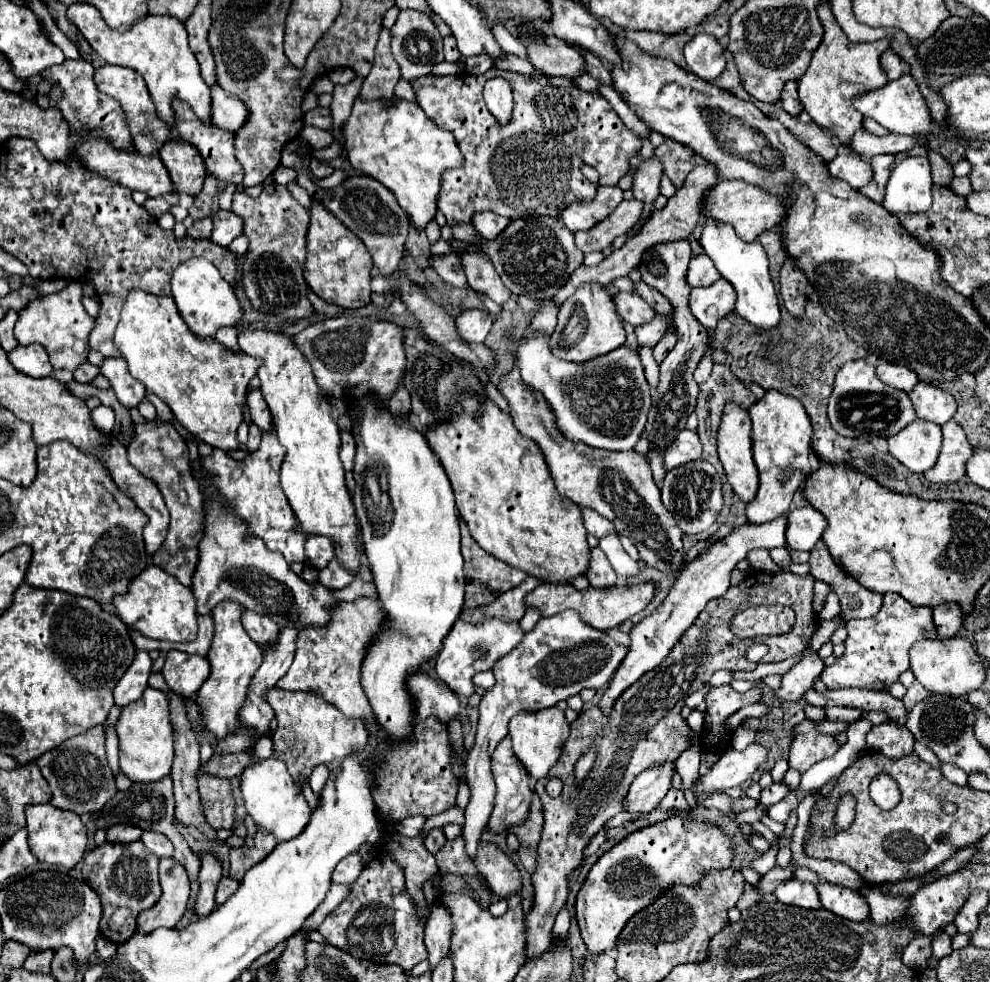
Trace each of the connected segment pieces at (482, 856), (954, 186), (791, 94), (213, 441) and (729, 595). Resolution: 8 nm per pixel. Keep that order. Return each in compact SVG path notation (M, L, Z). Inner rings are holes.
M481 840L473 864L485 876L495 896L509 898L511 894L521 892L523 888L521 874L513 864L513 860L507 854L503 854L497 844Z
M953 178L951 180L951 186L949 186L951 190L955 190L955 194L959 194L959 196L969 196L973 190L971 190L971 184L969 184L969 178Z
M787 82L787 86L781 92L781 106L791 116L799 116L803 112L803 104L797 96L797 82Z
M131 290L127 296L113 344L127 362L129 372L149 392L157 394L193 436L213 448L239 448L237 426L243 422L243 396L249 380L261 366L259 358L227 350L213 338L193 334L179 318L171 296L155 296L143 290Z
M747 574L745 586L729 586L729 590L721 598L711 600L705 610L699 612L695 622L687 628L687 632L683 632L681 640L675 644L669 656L657 668L645 672L615 700L611 714L603 714L597 704L579 712L579 718L571 724L571 734L563 746L559 762L551 768L551 774L547 774L547 778L541 778L535 784L535 792L543 802L545 824L541 842L537 846L537 864L531 874L535 898L531 910L525 914L527 960L537 960L551 946L551 928L557 912L565 906L569 876L581 866L583 850L587 848L591 838L605 826L609 818L625 810L623 802L627 798L627 790L631 782L639 776L639 772L653 764L665 762L667 758L677 760L681 752L691 746L701 748L701 734L691 734L689 724L681 718L685 698L699 690L717 670L755 670L755 664L745 660L745 650L753 642L765 642L769 646L769 654L763 658L763 662L781 662L785 658L801 654L809 646L817 626L817 616L811 608L813 584L815 578L811 578L811 574ZM759 604L789 606L795 612L795 624L791 632L783 636L757 636L753 640L737 638L729 628L731 618L745 608ZM589 750L595 750L597 758L583 784L577 784L575 764L579 756L587 754ZM555 776L563 780L563 792L559 794L559 798L551 798L545 792L547 780Z

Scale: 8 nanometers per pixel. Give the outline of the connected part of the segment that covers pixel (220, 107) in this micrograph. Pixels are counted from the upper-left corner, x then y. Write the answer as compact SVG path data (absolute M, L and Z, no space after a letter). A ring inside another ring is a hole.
M213 86L213 124L219 128L237 134L243 122L247 122L249 110L247 106L235 98L233 94L227 94L221 86Z

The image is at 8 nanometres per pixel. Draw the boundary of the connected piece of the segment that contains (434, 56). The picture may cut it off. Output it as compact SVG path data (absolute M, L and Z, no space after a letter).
M401 10L397 22L391 28L391 50L393 56L397 60L397 64L401 66L401 76L403 80L407 80L409 84L413 84L417 78L427 76L435 64L443 62L443 38L439 34L439 30L435 28L435 24L431 22L431 18L427 18L425 14L417 12L417 10Z

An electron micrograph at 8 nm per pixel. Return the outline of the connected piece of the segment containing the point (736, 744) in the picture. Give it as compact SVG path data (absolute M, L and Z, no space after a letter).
M745 720L735 732L733 732L733 748L735 750L745 750L749 744L757 742L757 730L753 730L749 726L749 722Z

